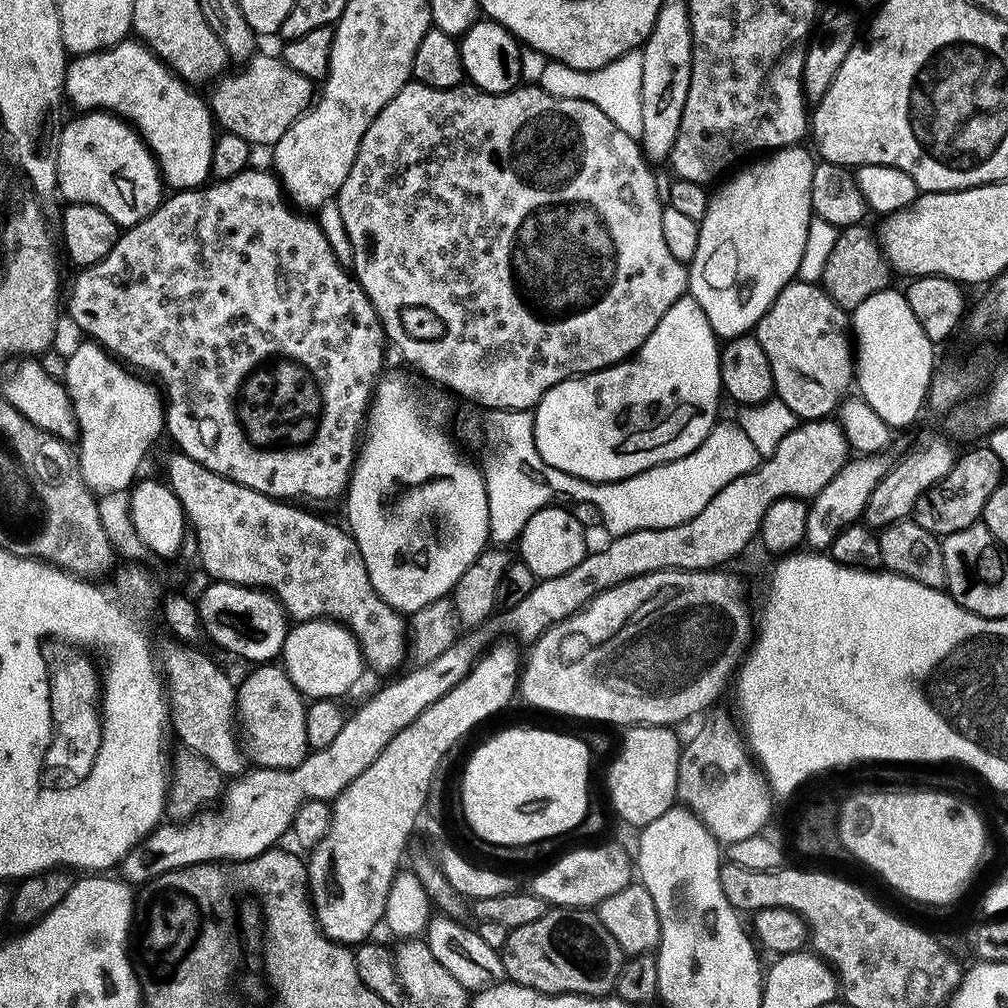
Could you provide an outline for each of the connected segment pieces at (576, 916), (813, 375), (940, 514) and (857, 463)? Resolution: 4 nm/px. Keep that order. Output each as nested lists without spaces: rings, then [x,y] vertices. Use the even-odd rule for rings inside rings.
[[[549,907],[538,922],[509,931],[504,947],[499,949],[504,975],[511,983],[521,984],[551,996],[606,996],[615,989],[626,959],[614,936],[591,911],[583,908]]]
[[[797,279],[777,294],[772,305],[757,322],[754,335],[770,358],[774,374],[775,395],[793,411],[801,421],[822,420],[831,417],[840,403],[849,395],[854,384],[854,344],[850,339],[850,316],[831,300],[819,283]]]
[[[989,446],[972,448],[969,452],[961,451],[946,478],[930,486],[917,498],[914,511],[916,523],[939,538],[981,523],[986,501],[990,498],[990,494],[994,494],[994,490],[998,490],[1000,484],[1005,483],[1004,475],[1006,469]]]
[[[864,454],[859,458],[849,459],[842,471],[817,496],[811,497],[804,535],[809,549],[831,549],[836,535],[848,524],[855,524],[863,517],[871,492],[888,473],[890,460],[886,457],[884,454]]]

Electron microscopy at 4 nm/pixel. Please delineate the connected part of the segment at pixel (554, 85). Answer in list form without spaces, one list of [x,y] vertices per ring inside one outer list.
[[[639,50],[622,54],[614,62],[589,72],[571,68],[557,60],[545,65],[538,80],[539,87],[545,92],[558,98],[590,102],[598,106],[598,110],[602,110],[618,130],[637,138],[642,134],[642,54]]]

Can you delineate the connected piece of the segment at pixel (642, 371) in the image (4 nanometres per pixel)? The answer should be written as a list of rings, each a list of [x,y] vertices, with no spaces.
[[[690,294],[678,298],[678,302],[662,314],[662,322],[654,326],[654,334],[627,360],[583,376],[571,376],[558,382],[558,386],[541,398],[532,421],[538,454],[542,454],[550,466],[596,484],[625,480],[642,470],[690,454],[718,423],[716,411],[722,401],[720,349],[716,332],[702,306],[698,306]]]

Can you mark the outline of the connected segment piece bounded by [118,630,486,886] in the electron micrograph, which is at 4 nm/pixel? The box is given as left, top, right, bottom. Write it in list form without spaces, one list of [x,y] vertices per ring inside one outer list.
[[[480,630],[469,632],[472,633],[465,640],[464,637],[457,639],[456,643],[451,644],[438,658],[423,666],[413,667],[413,672],[406,673],[401,680],[392,680],[385,688],[378,689],[353,716],[351,713],[345,719],[342,731],[338,733],[338,738],[334,738],[334,742],[330,742],[330,746],[309,751],[306,759],[298,766],[256,768],[243,778],[233,779],[225,787],[223,797],[215,810],[205,810],[183,822],[157,824],[155,830],[145,840],[134,845],[120,861],[118,872],[124,883],[129,886],[143,886],[155,876],[173,872],[175,868],[189,868],[191,864],[228,862],[224,860],[252,860],[258,854],[267,852],[269,848],[277,847],[283,841],[280,839],[289,835],[294,814],[298,814],[298,810],[307,800],[335,800],[339,792],[346,790],[346,786],[350,786],[350,782],[354,782],[354,778],[358,778],[358,774],[362,774],[362,770],[366,770],[366,766],[370,766],[370,762],[374,762],[374,758],[378,758],[382,750],[386,750],[386,742],[390,742],[390,738],[394,738],[398,730],[410,726],[410,722],[414,722],[414,718],[418,718],[422,710],[434,706],[434,702],[438,702],[442,694],[454,690],[454,686],[458,686],[458,682],[466,678],[466,674],[472,670],[473,664],[480,659],[486,648]]]

